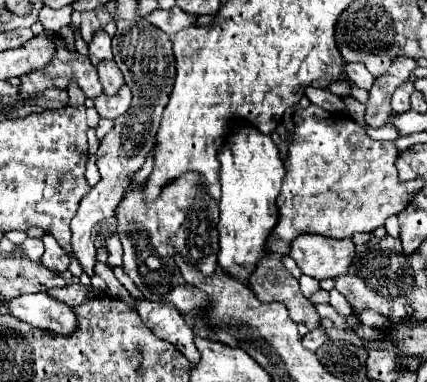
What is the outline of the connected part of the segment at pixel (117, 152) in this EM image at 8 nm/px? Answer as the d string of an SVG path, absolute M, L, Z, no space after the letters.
M146 18L142 20L116 20L118 30L112 38L114 62L124 74L126 86L132 90L130 110L114 120L114 128L100 140L100 148L96 152L96 166L102 174L102 180L82 198L76 216L70 222L72 228L72 254L80 262L84 274L94 276L96 264L96 246L92 242L92 232L98 224L106 222L114 216L116 206L120 204L130 178L142 168L148 152L154 148L156 132L160 124L162 110L168 104L174 78L176 78L176 58L172 50L172 40L166 32L150 24Z

